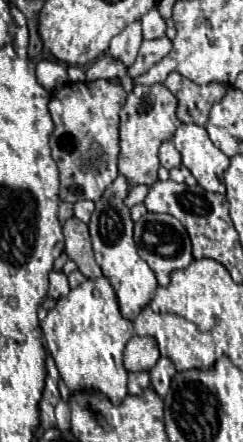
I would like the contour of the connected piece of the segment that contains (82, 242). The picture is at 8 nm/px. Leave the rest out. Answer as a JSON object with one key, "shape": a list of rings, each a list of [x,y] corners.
{"shape":[[[73,216],[63,224],[63,236],[65,236],[65,254],[69,256],[69,260],[77,264],[85,278],[97,280],[101,276],[101,268],[93,258],[87,224]]]}

